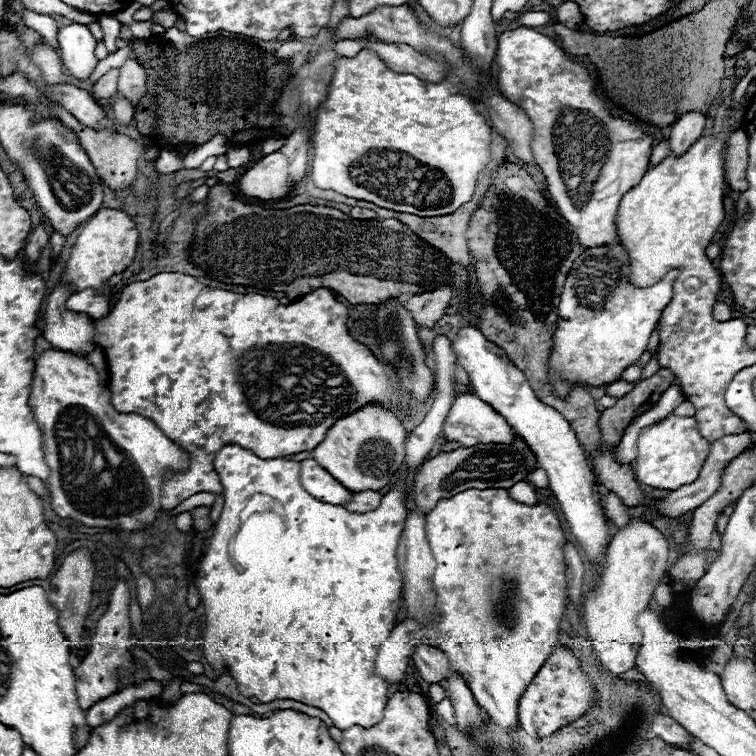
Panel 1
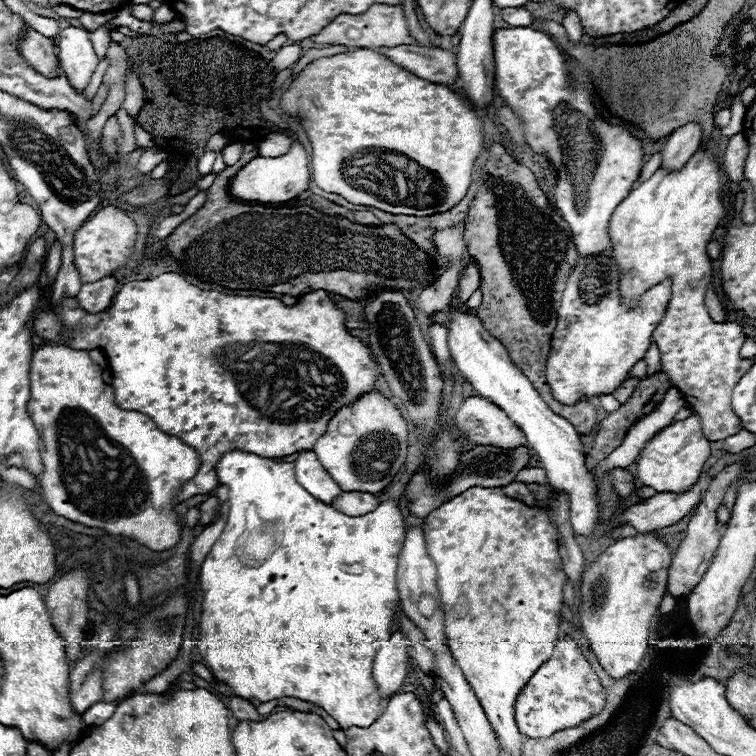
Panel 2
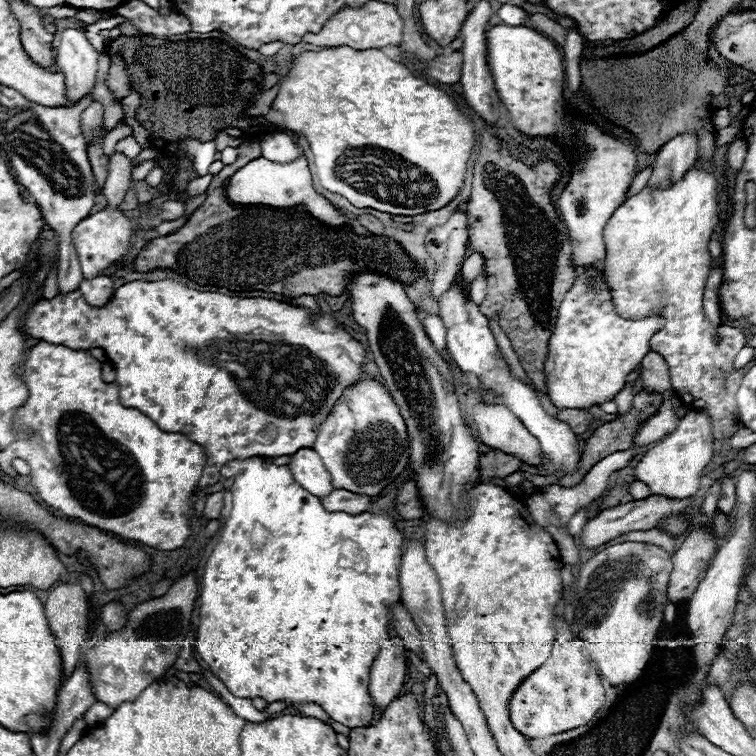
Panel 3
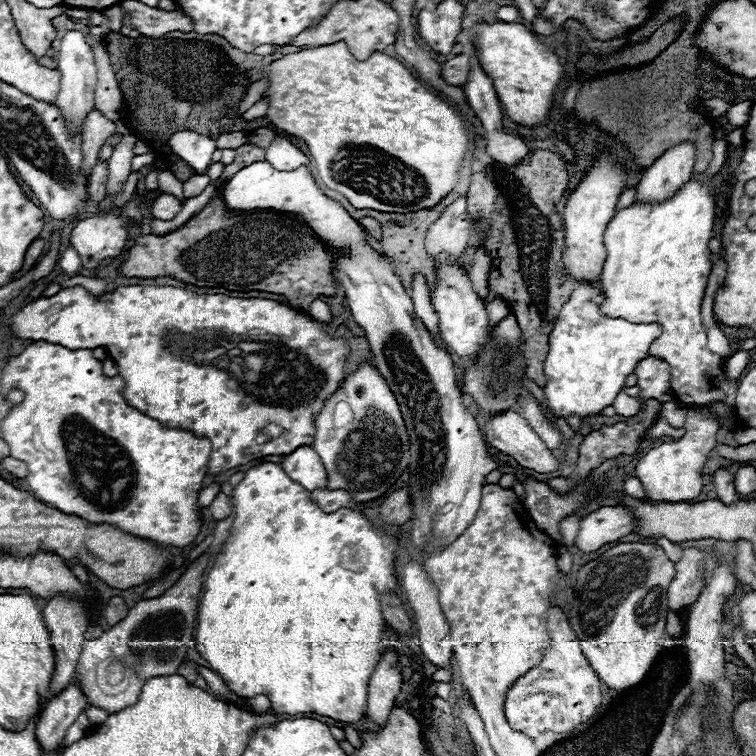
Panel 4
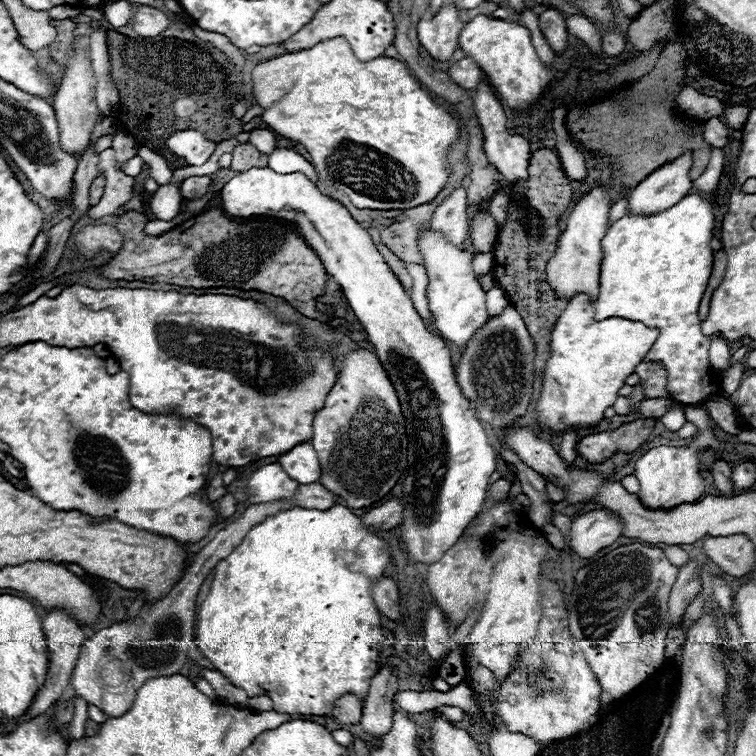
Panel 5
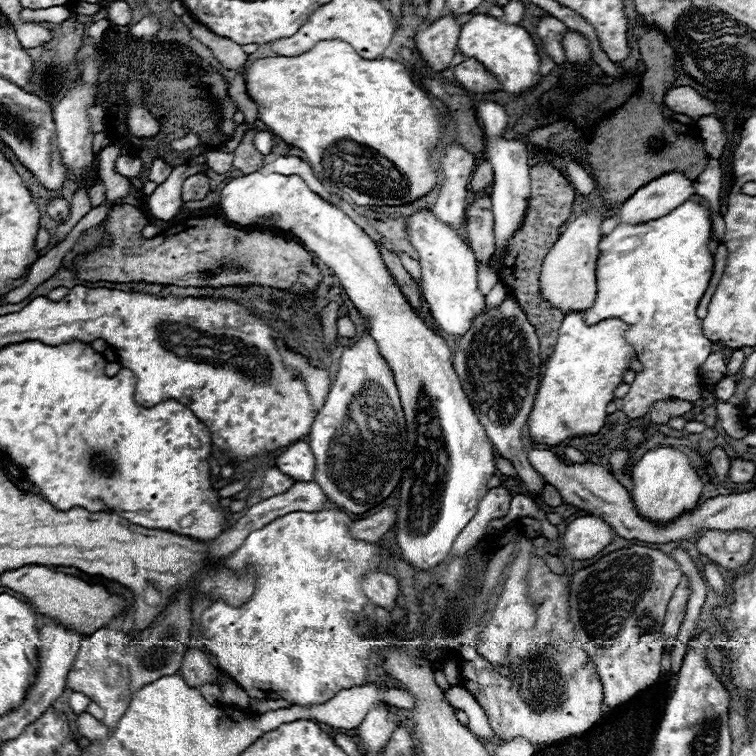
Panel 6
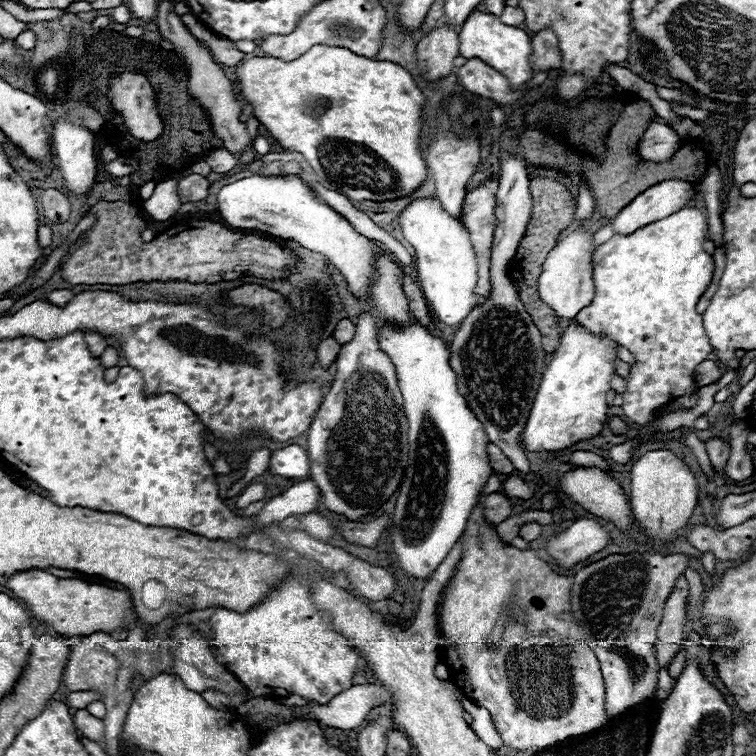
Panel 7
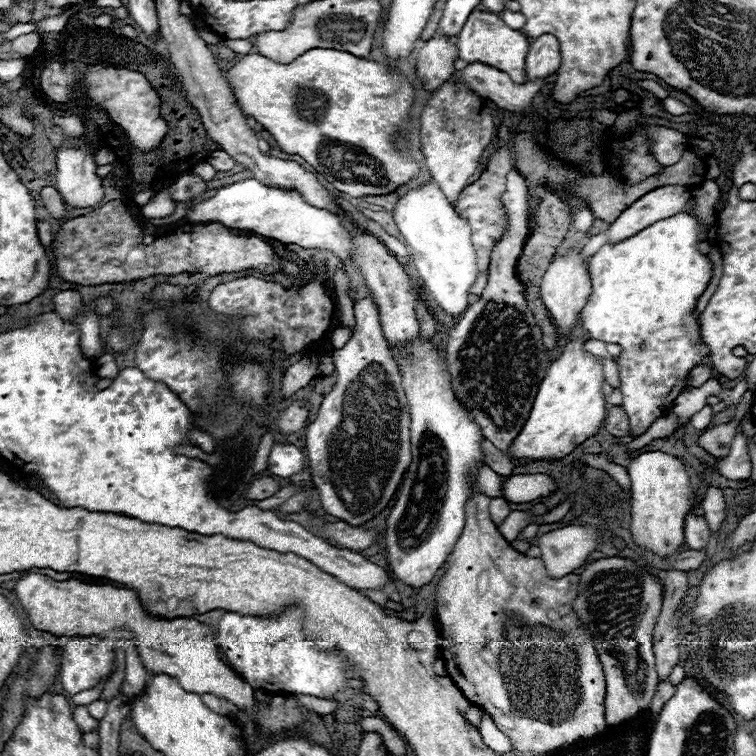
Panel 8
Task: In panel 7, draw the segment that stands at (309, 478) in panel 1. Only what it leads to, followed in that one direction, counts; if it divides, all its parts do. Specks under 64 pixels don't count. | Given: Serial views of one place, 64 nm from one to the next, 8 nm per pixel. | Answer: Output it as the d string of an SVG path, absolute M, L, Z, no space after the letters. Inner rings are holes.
M292 444L292 446L276 450L272 454L270 468L272 468L274 474L280 474L280 476L306 478L308 472L310 472L310 458L308 458L308 452L302 446Z

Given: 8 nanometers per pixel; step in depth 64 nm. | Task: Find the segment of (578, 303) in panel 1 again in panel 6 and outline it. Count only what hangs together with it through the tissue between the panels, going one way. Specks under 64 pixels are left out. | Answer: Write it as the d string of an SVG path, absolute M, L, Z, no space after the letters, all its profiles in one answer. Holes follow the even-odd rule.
M582 310L568 312L558 330L556 346L546 362L534 410L528 418L530 440L536 444L556 446L566 438L596 434L606 420L606 406L614 400L614 390L624 382L624 372L630 370L630 360L636 350L626 342L628 324L622 320L604 320L588 326Z

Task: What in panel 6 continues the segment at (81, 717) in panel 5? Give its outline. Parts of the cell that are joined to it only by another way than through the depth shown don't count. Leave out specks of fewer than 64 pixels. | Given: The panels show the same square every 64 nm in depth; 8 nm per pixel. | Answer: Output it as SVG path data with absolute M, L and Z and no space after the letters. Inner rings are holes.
M72 692L72 694L70 694L70 706L72 706L72 710L74 710L76 716L82 714L82 712L86 712L86 708L88 708L90 702L92 702L92 700L90 700L88 696L80 694L80 692Z

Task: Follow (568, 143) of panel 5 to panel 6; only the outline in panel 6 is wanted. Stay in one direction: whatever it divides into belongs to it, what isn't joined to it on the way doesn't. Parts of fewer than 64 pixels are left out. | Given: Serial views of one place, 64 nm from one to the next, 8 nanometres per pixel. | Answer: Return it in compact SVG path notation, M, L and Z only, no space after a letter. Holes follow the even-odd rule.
M568 160L566 162L566 174L570 176L570 182L572 182L572 186L582 194L582 196L588 196L588 194L592 194L592 190L594 190L594 180L592 180L592 176L584 170L584 166L578 162L578 160Z

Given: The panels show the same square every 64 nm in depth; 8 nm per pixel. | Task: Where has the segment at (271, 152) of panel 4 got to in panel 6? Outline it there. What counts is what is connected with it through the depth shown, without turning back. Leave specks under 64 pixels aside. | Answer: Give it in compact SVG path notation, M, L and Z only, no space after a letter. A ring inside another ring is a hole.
M280 156L280 158L276 158L276 160L272 162L272 170L274 170L274 172L284 172L284 176L298 174L298 176L302 176L302 178L308 182L308 186L310 186L314 192L318 192L320 196L324 196L328 202L334 202L334 204L340 202L338 196L328 194L328 192L324 190L322 182L316 178L314 170L312 170L304 160L300 160L298 156Z

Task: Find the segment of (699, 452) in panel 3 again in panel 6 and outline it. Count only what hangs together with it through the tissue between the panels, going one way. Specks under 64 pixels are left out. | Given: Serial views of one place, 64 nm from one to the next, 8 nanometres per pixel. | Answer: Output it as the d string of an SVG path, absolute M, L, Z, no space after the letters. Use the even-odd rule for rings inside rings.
M656 448L646 452L632 468L632 480L632 500L636 500L636 508L640 508L640 514L648 516L650 520L672 520L684 510L696 508L702 494L702 478L696 474L690 458L674 448Z

